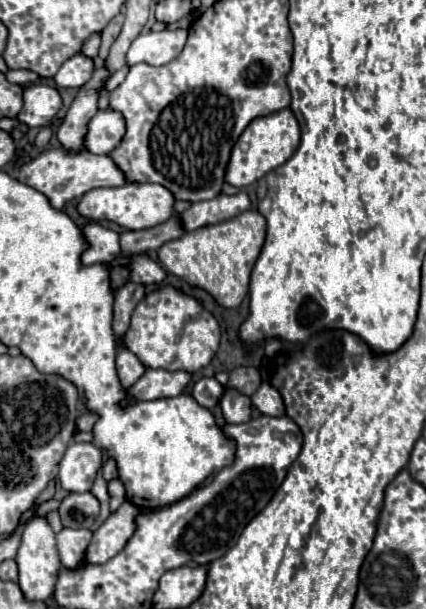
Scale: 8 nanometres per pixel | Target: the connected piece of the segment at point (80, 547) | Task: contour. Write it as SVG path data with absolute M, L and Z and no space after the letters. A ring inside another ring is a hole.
M61 529L57 533L57 549L63 567L67 569L77 569L83 559L85 559L85 549L91 541L91 531L89 529Z

